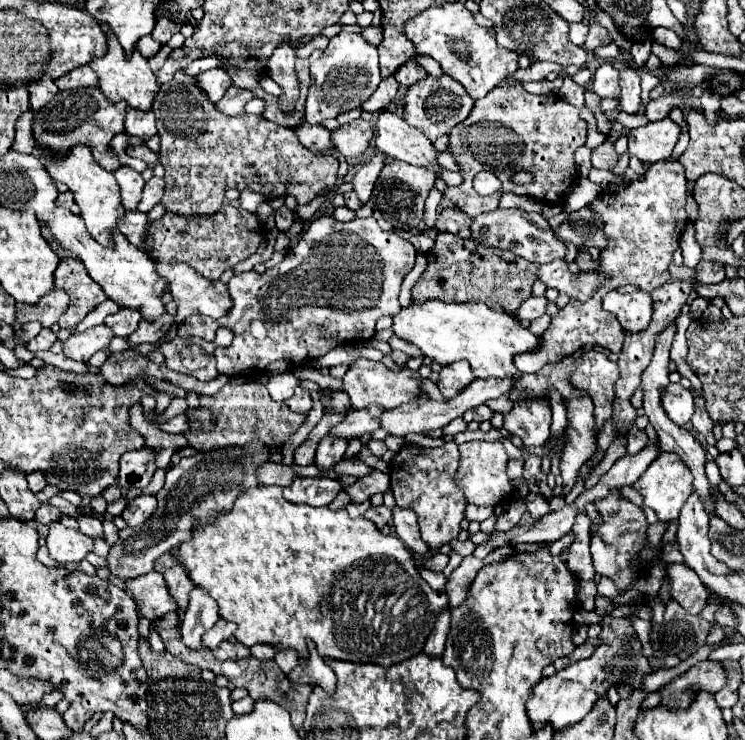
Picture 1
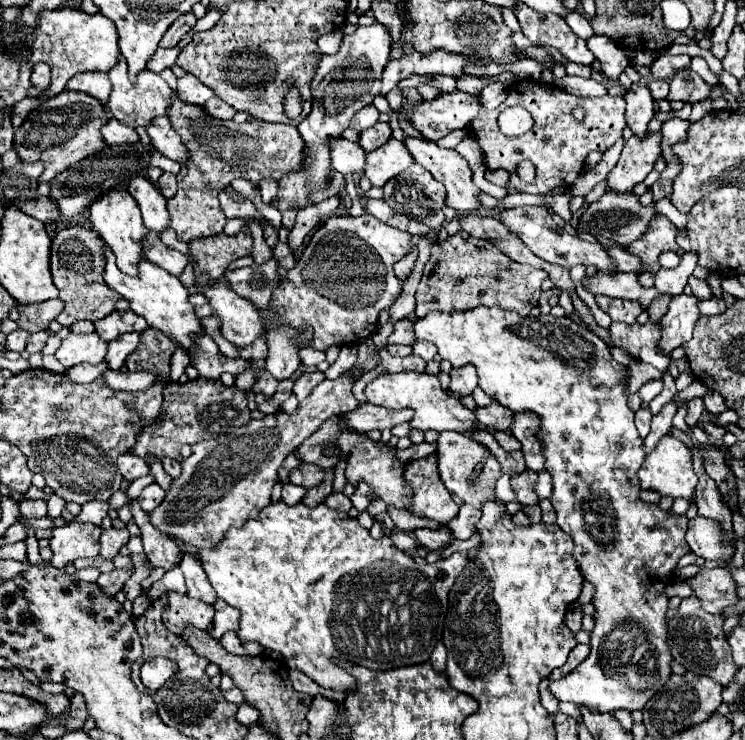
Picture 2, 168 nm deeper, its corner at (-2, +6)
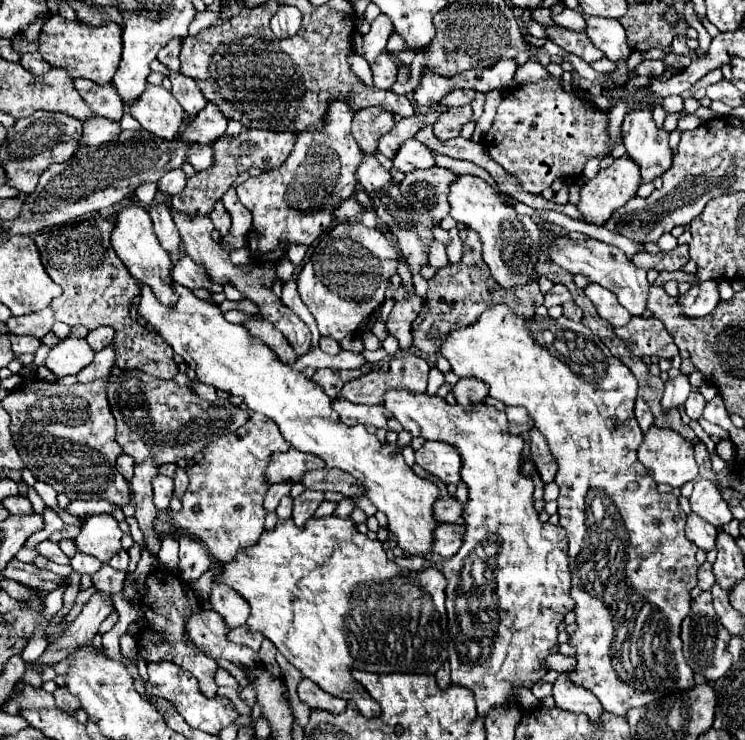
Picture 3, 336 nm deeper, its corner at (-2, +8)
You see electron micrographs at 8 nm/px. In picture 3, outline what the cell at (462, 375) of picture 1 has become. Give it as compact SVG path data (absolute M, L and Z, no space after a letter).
M459 378L459 382L453 386L457 404L481 402L487 396L487 392L487 384L479 382L479 378Z

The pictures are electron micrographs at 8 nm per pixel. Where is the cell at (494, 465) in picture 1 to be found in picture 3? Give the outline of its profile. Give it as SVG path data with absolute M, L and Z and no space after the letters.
M425 442L415 452L415 462L445 484L459 484L461 480L459 450L447 442Z

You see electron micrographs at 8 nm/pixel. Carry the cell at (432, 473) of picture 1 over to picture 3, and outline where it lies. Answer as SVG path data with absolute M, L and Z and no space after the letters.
M423 468L419 470L419 476L425 478L425 480L429 480L429 482L433 482L433 484L437 484L439 490L441 490L441 494L439 494L439 498L435 500L435 506L433 506L433 516L435 516L435 520L437 520L437 522L463 524L463 506L447 492L447 486L445 486L439 478L435 478L433 474L427 474L427 470L423 470Z

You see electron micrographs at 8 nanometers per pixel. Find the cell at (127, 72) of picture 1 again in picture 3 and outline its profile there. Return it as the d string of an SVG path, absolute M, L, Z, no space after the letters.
M149 84L147 92L143 92L135 102L125 104L125 112L131 114L143 130L165 140L179 136L181 122L185 118L185 112L177 104L175 96L155 84Z

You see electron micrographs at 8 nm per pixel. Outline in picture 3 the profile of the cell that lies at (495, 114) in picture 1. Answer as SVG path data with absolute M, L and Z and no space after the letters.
M551 77L549 80L529 83L507 93L497 108L493 128L485 136L485 148L497 164L501 164L511 176L515 176L521 182L523 190L531 194L541 194L557 178L565 178L565 180L579 178L589 158L613 150L617 144L623 142L621 134L617 138L609 136L607 118L609 118L607 112L597 110L591 102L573 96L562 88L555 89L555 78Z

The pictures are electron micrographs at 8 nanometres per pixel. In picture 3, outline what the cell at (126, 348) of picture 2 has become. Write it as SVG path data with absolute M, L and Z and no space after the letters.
M111 344L95 354L95 360L77 374L77 380L87 384L97 378L107 378L107 376L111 376L113 366L115 366L115 346Z

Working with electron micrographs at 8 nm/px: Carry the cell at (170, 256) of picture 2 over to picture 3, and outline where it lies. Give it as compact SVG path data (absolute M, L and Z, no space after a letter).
M185 256L185 258L181 258L179 262L173 264L171 276L173 276L175 284L187 286L189 290L195 290L195 288L205 288L205 290L211 290L211 292L221 292L223 290L223 286L213 284L209 280L207 272L203 270L203 266L197 266L189 256Z

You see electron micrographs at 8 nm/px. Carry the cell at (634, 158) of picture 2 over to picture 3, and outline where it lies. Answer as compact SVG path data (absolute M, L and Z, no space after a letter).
M621 156L609 168L599 170L597 178L581 188L579 212L585 222L603 226L611 218L613 210L623 206L639 188L639 166L631 158Z

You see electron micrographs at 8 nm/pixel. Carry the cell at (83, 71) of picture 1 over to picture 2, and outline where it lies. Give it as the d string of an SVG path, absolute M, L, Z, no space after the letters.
M83 72L83 76L73 76L67 82L67 90L75 90L75 92L85 92L93 98L97 98L103 106L109 100L109 92L111 92L111 82L107 78L107 74L95 72L95 74L87 74Z

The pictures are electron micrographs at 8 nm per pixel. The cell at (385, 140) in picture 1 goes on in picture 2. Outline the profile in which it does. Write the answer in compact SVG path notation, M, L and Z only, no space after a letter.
M409 136L405 138L405 146L407 146L407 150L411 152L411 156L415 158L415 162L421 164L423 168L427 168L427 170L433 174L433 178L447 188L447 202L445 202L445 204L447 204L449 208L457 210L461 216L477 214L477 212L483 208L483 204L479 202L481 190L473 184L473 172L471 172L467 160L465 160L459 152L439 148L439 146L437 146L435 142L431 142L431 140L409 138Z

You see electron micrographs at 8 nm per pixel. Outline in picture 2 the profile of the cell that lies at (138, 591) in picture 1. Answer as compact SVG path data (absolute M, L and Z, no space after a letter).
M167 592L169 606L163 612L163 624L177 636L183 636L185 626L195 626L199 630L209 630L213 626L215 608L201 600L189 598L187 594Z

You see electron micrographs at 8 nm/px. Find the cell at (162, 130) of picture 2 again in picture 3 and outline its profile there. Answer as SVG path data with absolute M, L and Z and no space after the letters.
M187 144L187 162L195 168L195 170L205 170L213 164L213 152L209 146L203 144Z

